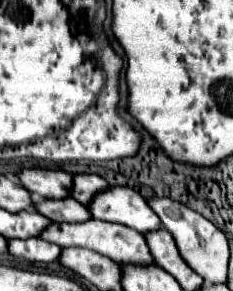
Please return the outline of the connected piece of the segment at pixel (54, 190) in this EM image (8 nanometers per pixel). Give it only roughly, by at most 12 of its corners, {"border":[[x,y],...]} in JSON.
{"border":[[23,168],[25,190],[43,198],[67,198],[71,174]]}

